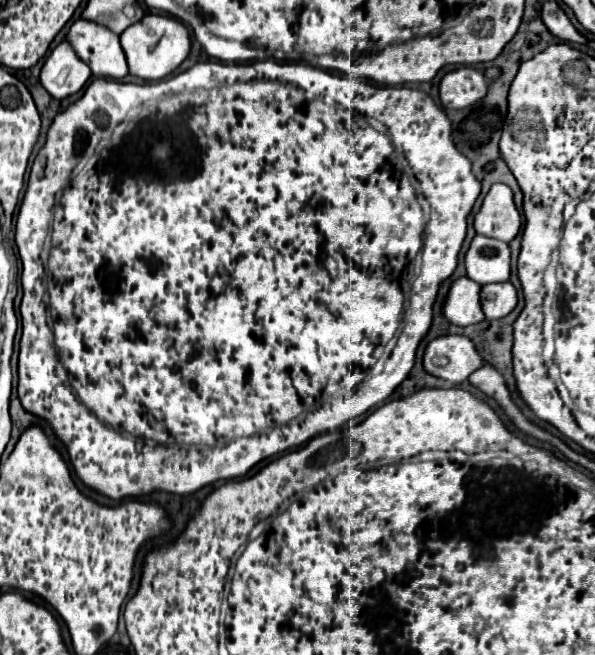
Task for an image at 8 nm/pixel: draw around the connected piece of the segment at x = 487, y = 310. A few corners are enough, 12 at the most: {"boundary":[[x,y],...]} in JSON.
{"boundary":[[510,282],[482,286],[486,320],[504,318],[518,304]]}

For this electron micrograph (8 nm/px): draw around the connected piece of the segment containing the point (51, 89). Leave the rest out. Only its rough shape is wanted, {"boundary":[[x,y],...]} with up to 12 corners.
{"boundary":[[68,42],[50,52],[40,84],[56,100],[76,94],[90,68]]}

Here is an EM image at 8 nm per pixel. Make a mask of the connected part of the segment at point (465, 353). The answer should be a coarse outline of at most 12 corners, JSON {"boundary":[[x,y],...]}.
{"boundary":[[438,336],[424,370],[464,382],[482,358],[466,336]]}

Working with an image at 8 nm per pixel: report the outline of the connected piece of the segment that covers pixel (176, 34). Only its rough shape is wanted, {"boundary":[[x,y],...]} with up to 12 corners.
{"boundary":[[146,14],[120,34],[130,74],[156,82],[190,52],[176,18]]}

